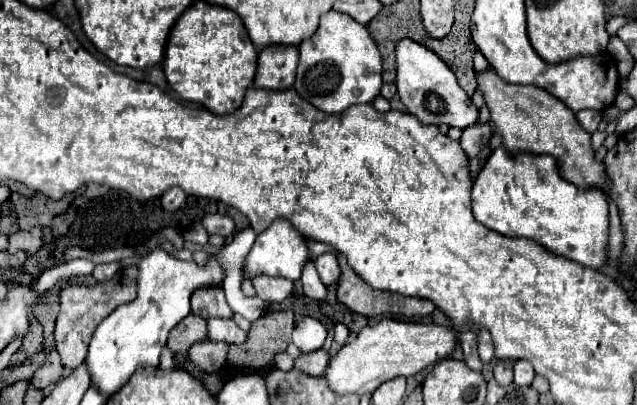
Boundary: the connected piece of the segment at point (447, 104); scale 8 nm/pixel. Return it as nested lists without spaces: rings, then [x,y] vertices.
[[[402,39],[396,45],[396,71],[398,71],[398,95],[406,109],[426,125],[450,125],[450,127],[470,127],[478,121],[478,107],[470,101],[466,91],[460,87],[454,71],[424,45]]]

